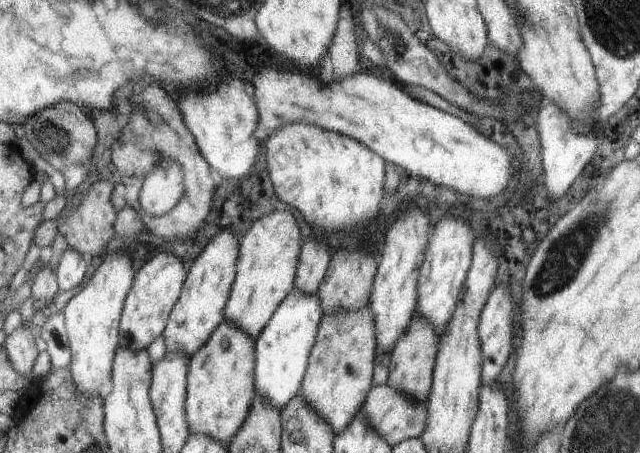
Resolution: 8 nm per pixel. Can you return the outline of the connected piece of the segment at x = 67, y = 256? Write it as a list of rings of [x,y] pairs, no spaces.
[[[70,247],[65,251],[61,263],[56,268],[63,299],[66,298],[67,291],[77,289],[85,283],[89,275],[89,265],[91,259],[79,253],[77,249]]]

